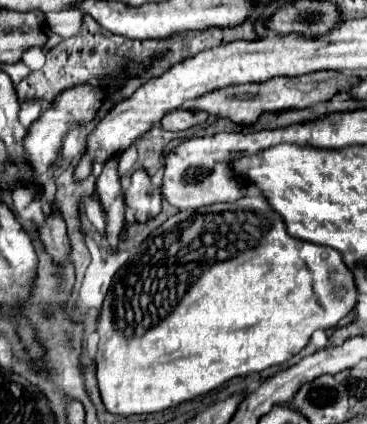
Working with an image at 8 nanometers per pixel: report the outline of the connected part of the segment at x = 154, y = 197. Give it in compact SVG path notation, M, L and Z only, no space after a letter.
M137 168L131 174L131 186L125 190L125 204L135 210L135 218L145 222L161 212L161 190L153 186L145 168Z

